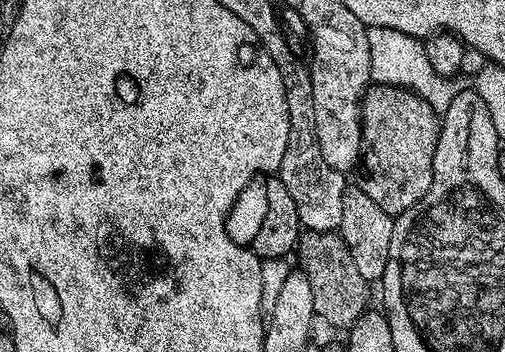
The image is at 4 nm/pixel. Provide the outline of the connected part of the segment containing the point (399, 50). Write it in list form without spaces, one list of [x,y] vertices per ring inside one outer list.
[[[385,26],[367,29],[369,38],[369,66],[371,79],[377,84],[388,84],[398,88],[408,88],[415,92],[436,114],[441,114],[449,106],[457,91],[456,81],[446,76],[439,76],[433,66],[429,66],[427,50],[422,39],[401,34],[401,30],[389,30]]]

